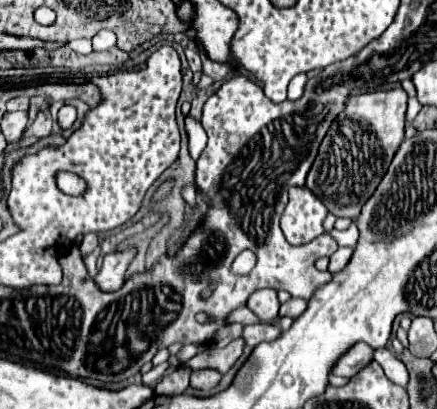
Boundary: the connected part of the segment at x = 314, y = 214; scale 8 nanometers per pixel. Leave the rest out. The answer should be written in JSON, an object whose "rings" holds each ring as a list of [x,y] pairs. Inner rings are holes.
{"rings":[[[292,186],[290,202],[282,214],[282,232],[286,240],[294,246],[314,240],[324,232],[322,222],[326,214],[326,206],[306,186]]]}

